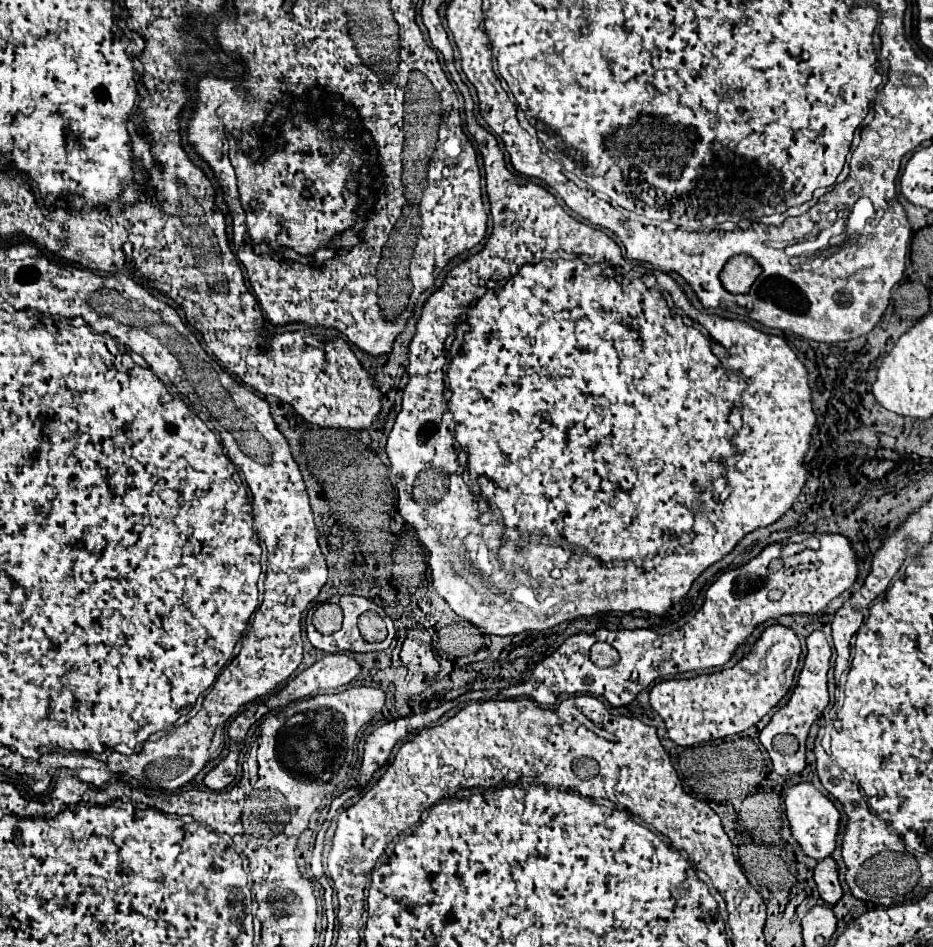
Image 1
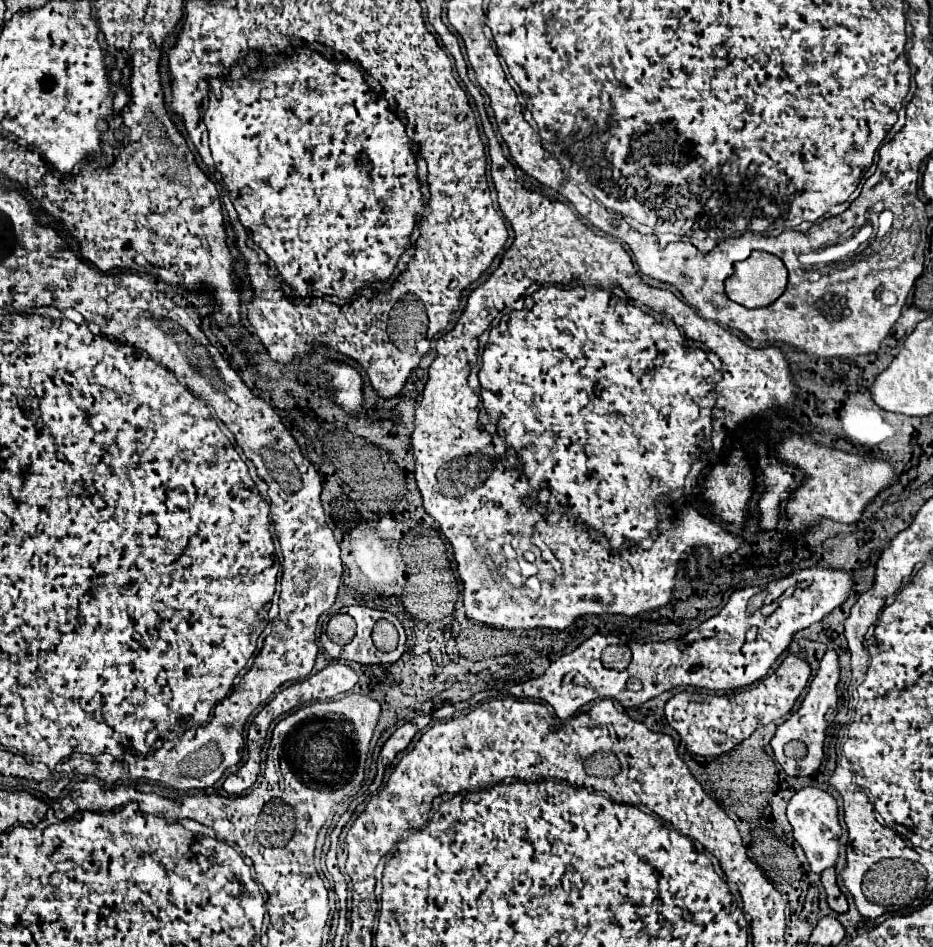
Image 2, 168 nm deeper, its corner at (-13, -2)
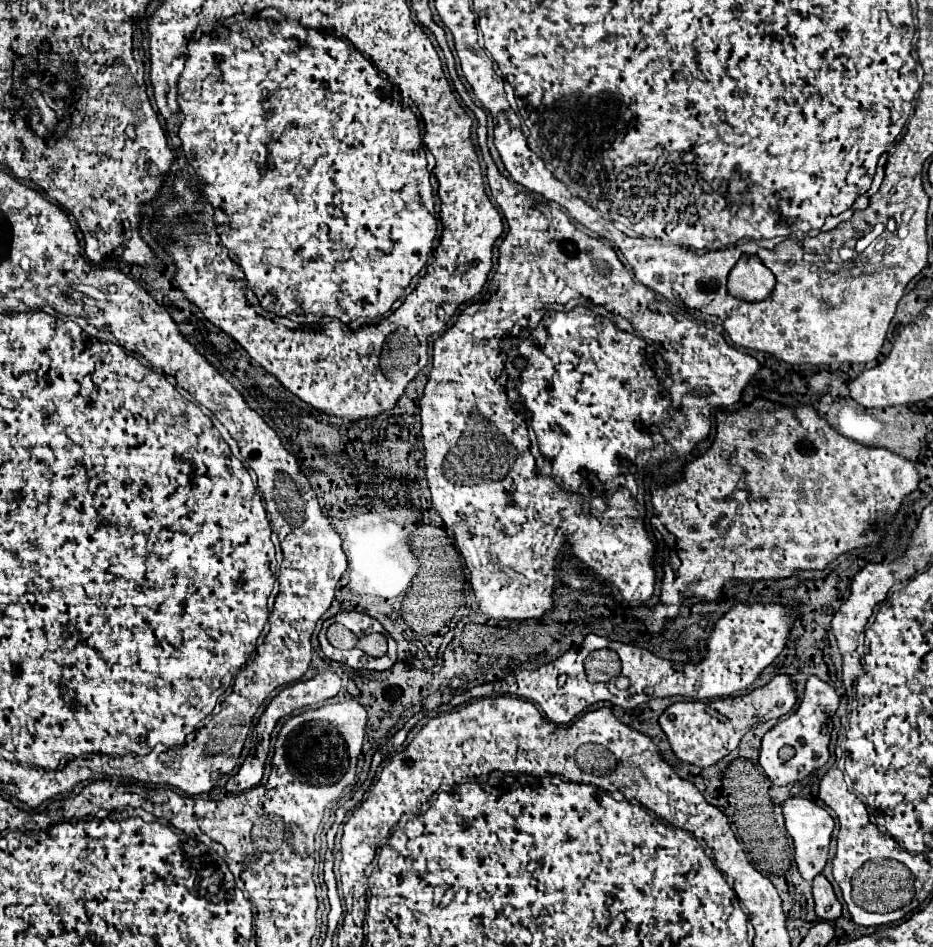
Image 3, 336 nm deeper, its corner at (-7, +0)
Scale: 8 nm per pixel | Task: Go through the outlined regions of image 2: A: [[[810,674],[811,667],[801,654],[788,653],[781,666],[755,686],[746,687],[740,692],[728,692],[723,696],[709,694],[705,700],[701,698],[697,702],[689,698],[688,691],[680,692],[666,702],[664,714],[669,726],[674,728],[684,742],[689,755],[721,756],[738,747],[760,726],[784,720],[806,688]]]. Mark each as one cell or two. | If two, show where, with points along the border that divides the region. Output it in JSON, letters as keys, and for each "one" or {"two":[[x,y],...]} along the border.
{"A":"one"}

